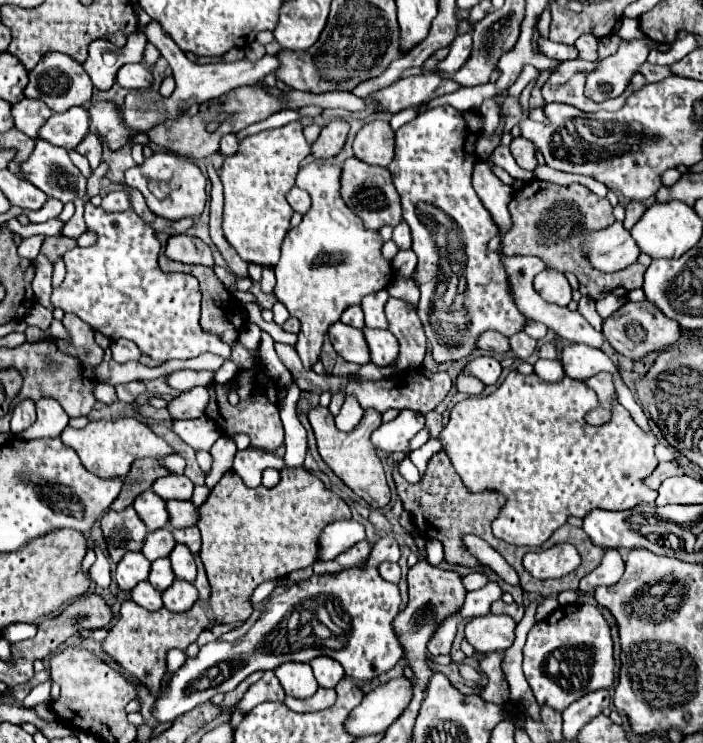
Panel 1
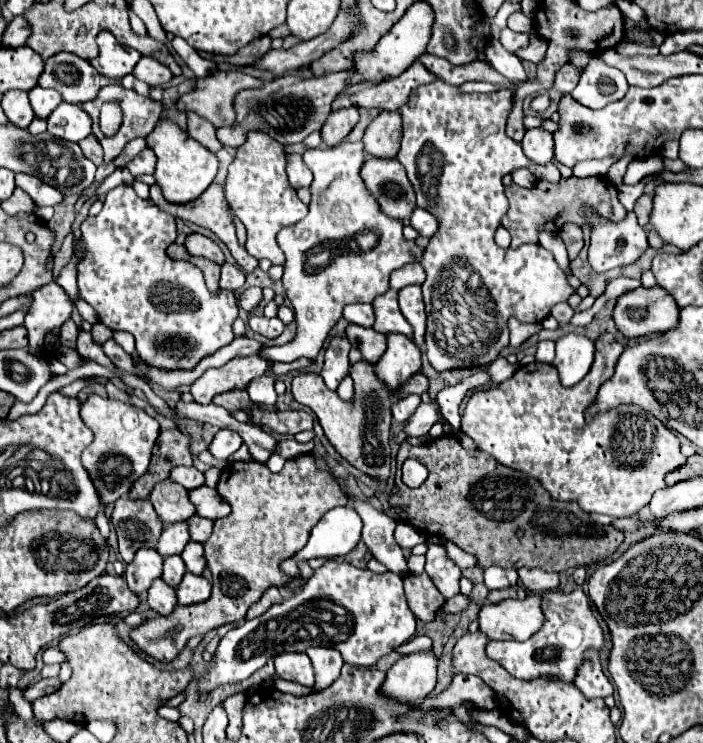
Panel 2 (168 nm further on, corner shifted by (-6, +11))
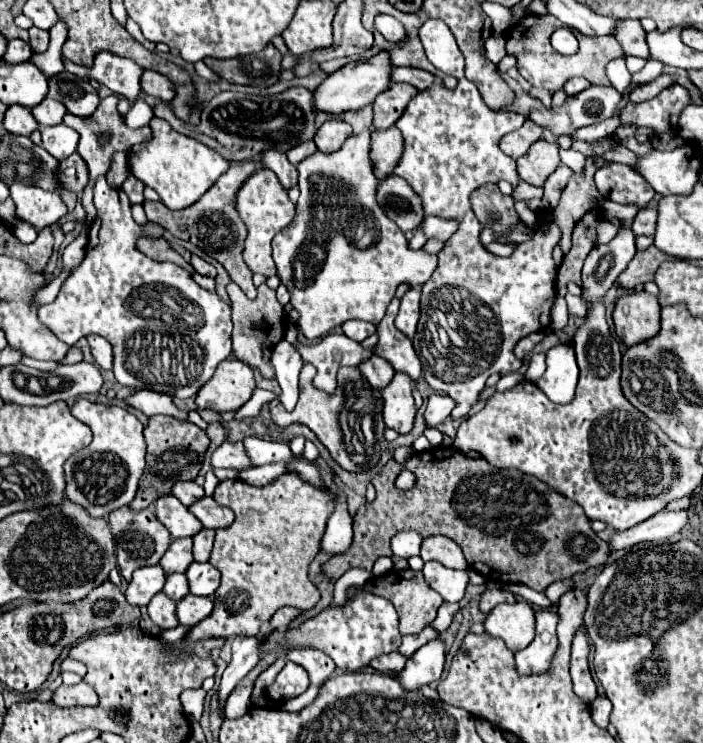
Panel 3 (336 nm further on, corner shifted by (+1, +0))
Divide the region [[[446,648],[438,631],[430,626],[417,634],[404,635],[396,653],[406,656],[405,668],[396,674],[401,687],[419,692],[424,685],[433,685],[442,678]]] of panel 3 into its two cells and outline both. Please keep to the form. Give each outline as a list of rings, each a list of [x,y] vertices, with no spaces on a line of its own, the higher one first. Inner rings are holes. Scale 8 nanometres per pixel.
[[[430,626],[424,627],[417,634],[404,635],[396,653],[406,656],[407,660],[409,660],[415,651],[426,645],[428,641],[438,638],[438,636],[440,636],[439,632]]]
[[[443,639],[430,640],[406,661],[405,668],[396,674],[401,687],[408,691],[419,692],[424,685],[433,685],[442,678],[446,648]]]

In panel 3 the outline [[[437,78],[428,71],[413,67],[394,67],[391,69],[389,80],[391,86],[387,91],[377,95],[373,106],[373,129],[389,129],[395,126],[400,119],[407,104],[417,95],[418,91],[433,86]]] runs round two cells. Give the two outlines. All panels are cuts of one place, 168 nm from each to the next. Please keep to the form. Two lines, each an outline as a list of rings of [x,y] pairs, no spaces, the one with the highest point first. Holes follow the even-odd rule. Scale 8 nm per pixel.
[[[394,67],[391,69],[389,80],[391,84],[393,83],[406,83],[412,85],[418,91],[423,91],[425,88],[433,86],[433,82],[437,78],[433,74],[428,73],[428,71],[423,71],[423,69],[417,69],[413,67]]]
[[[393,83],[387,91],[382,91],[372,103],[372,128],[385,130],[395,126],[395,122],[400,119],[407,104],[417,93],[415,87],[406,83]]]

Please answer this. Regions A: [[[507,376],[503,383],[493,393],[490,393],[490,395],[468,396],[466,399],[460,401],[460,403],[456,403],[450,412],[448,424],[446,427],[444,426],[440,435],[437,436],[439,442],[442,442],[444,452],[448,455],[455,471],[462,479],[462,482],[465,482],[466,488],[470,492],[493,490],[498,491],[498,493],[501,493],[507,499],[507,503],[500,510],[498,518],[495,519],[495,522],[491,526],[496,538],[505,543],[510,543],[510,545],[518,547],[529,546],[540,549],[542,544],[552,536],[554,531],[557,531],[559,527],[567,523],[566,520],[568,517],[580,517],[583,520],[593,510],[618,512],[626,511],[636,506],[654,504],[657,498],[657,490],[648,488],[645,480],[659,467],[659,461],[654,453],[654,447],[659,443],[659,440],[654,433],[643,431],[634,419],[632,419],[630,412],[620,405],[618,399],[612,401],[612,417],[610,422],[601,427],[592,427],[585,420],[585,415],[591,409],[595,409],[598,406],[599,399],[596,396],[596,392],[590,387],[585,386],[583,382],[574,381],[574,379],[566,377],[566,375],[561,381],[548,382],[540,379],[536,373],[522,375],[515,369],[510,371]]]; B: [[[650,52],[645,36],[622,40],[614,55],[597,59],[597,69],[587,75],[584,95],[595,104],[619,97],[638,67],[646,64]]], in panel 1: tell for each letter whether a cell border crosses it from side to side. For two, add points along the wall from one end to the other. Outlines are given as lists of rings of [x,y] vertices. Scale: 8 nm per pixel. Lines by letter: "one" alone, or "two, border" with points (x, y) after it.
A: one
B: one

